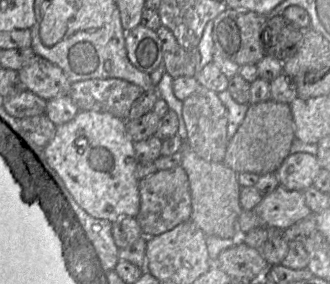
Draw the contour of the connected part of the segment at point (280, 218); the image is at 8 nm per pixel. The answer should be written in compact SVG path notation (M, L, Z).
M278 186L253 208L266 228L286 229L312 212L301 191L286 190Z

